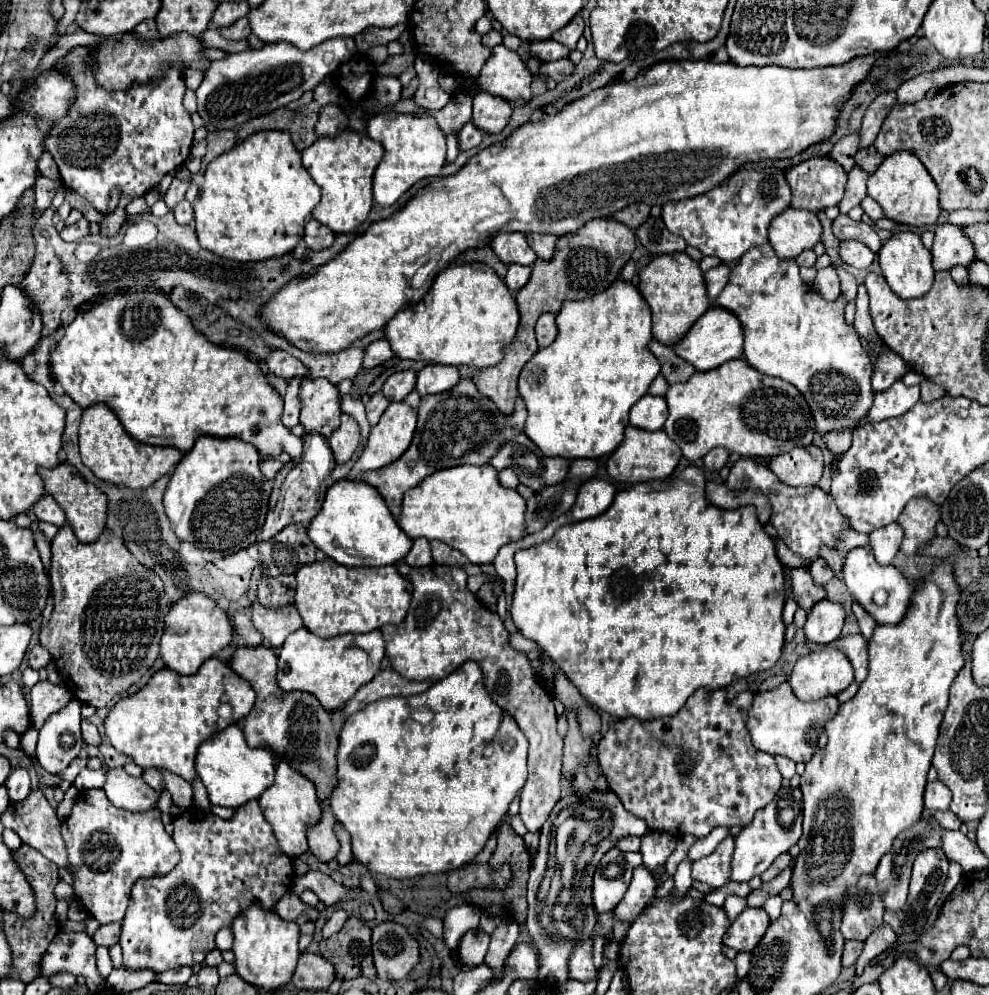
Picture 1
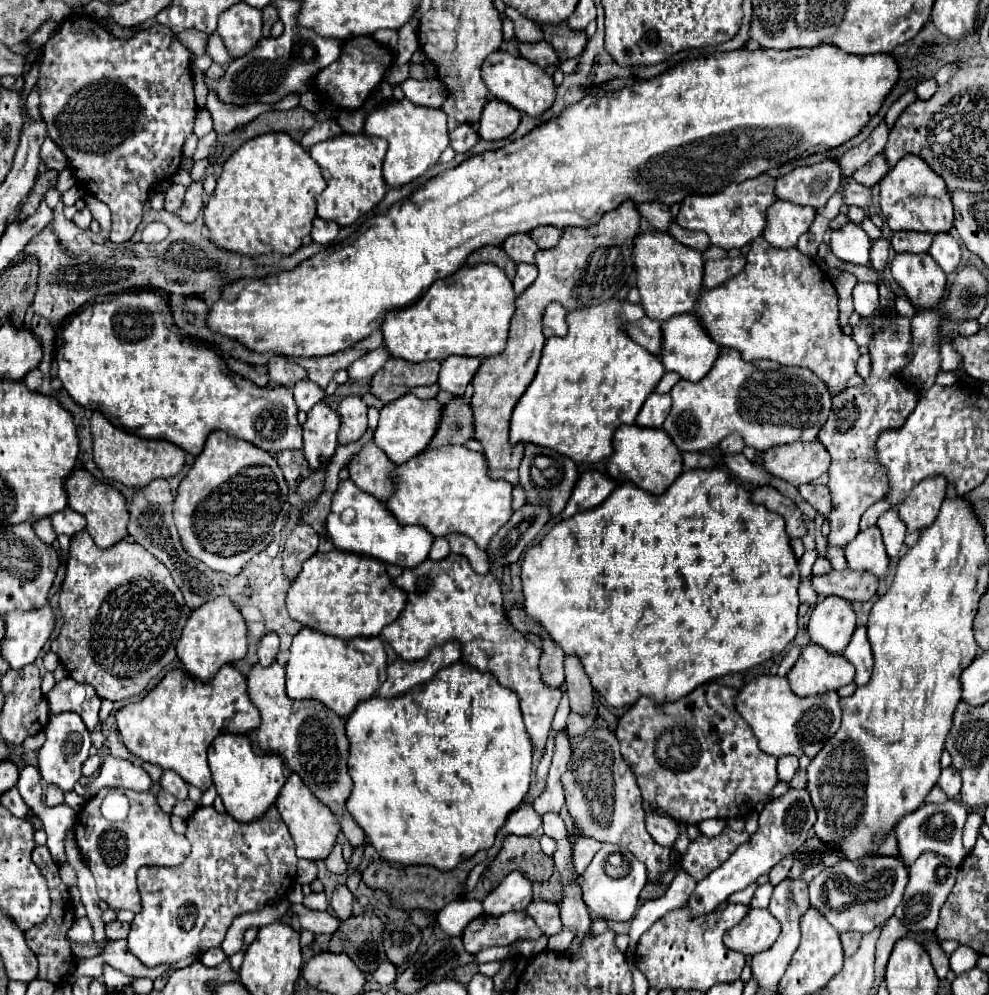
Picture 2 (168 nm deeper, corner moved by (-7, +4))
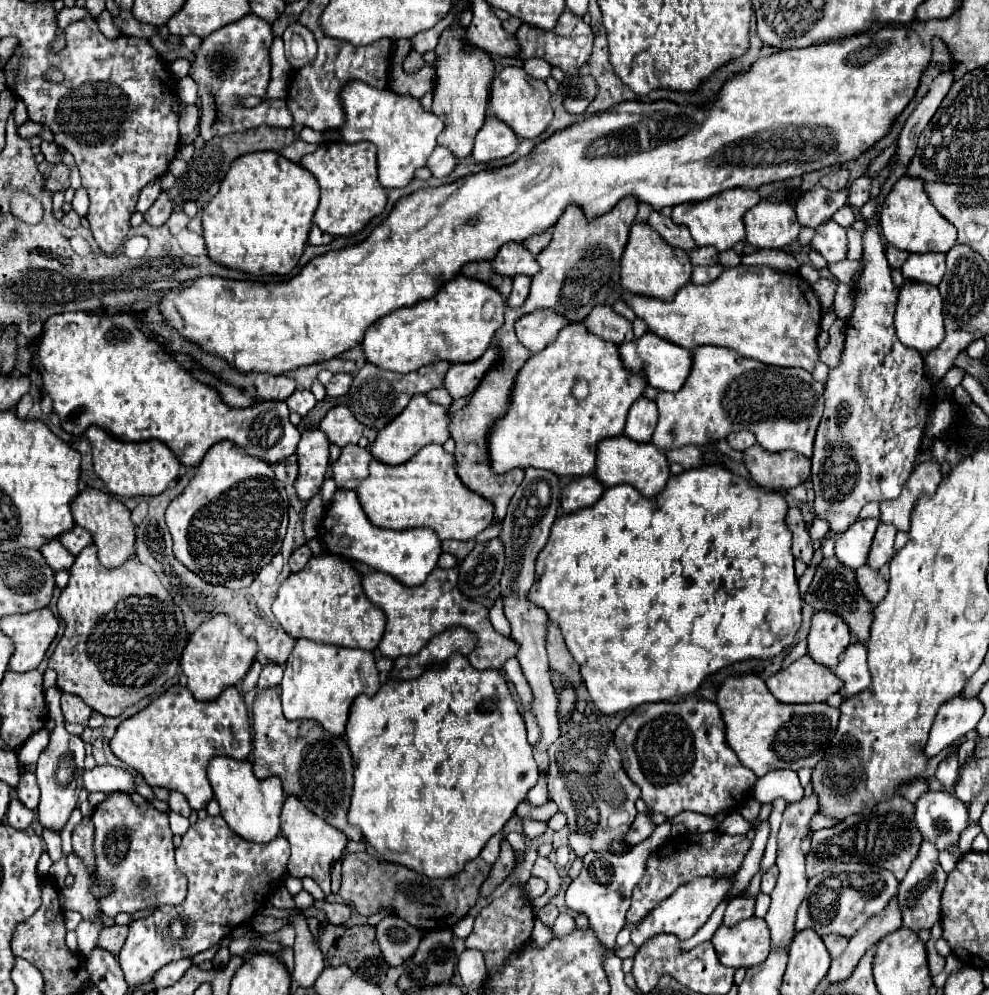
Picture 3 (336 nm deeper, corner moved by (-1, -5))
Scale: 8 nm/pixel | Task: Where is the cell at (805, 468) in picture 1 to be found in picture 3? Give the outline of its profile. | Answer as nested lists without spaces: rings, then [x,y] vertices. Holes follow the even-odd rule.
[[[754,445],[744,451],[746,467],[752,479],[760,487],[786,487],[792,489],[802,485],[810,477],[810,459],[794,453],[768,453],[760,445]]]

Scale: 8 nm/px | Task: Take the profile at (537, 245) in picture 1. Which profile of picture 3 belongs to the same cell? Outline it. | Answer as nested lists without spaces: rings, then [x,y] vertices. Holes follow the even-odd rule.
[[[544,231],[544,233],[540,233],[540,235],[532,235],[532,237],[526,239],[522,245],[524,245],[532,255],[538,255],[538,253],[550,243],[550,239],[552,239],[552,233],[550,233],[550,231]]]

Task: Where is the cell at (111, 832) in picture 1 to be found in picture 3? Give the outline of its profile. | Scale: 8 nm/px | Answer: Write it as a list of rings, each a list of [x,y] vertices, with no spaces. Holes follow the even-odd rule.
[[[114,791],[94,809],[94,859],[96,877],[100,881],[112,881],[112,891],[100,897],[98,907],[108,917],[116,913],[134,915],[156,905],[180,903],[186,895],[186,879],[176,871],[172,831],[168,827],[168,813],[160,813],[150,801],[136,805],[130,795]],[[146,879],[148,887],[142,889],[138,883]]]

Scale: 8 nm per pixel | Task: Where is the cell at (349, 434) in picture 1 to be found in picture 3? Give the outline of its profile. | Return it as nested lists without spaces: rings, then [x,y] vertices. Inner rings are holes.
[[[346,405],[332,407],[326,417],[320,421],[320,429],[328,435],[330,443],[338,447],[346,447],[350,443],[358,443],[362,437],[362,423],[354,419],[354,413]]]

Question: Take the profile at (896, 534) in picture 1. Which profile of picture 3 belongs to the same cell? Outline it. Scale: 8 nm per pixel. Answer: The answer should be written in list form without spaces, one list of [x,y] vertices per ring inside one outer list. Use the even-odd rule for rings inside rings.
[[[880,523],[876,529],[876,537],[872,543],[872,551],[868,555],[868,567],[872,569],[882,569],[894,555],[894,535],[896,529],[888,523]]]

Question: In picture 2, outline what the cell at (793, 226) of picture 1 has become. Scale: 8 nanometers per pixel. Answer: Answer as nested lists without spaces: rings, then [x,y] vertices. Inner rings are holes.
[[[776,200],[766,214],[764,238],[774,248],[792,248],[798,238],[810,228],[816,218],[816,210],[800,206],[788,200]]]

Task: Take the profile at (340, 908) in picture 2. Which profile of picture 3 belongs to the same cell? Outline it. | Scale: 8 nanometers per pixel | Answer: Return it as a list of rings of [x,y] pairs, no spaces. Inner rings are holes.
[[[292,795],[286,797],[286,803],[282,807],[280,829],[292,847],[292,855],[288,861],[288,873],[292,877],[304,877],[304,875],[312,877],[322,887],[322,891],[326,895],[330,895],[330,867],[332,867],[332,863],[336,863],[342,857],[344,847],[348,843],[346,835],[342,831],[330,827],[328,823],[322,823],[322,819],[318,819],[318,815],[314,815],[310,809],[306,809],[304,803],[300,799],[294,799]]]

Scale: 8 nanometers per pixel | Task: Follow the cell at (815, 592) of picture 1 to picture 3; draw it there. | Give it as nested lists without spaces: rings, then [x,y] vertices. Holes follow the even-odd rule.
[[[868,565],[856,571],[856,583],[858,583],[858,589],[862,589],[862,595],[866,595],[866,599],[870,599],[872,605],[878,605],[886,597],[888,585],[884,577],[878,571],[870,569]]]

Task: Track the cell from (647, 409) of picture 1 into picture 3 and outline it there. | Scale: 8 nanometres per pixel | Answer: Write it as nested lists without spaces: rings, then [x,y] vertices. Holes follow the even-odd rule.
[[[640,397],[640,399],[630,407],[624,435],[630,437],[630,439],[634,439],[634,441],[646,443],[646,441],[652,439],[652,433],[654,433],[656,423],[658,423],[656,403],[650,401],[650,399],[646,399],[646,397]]]

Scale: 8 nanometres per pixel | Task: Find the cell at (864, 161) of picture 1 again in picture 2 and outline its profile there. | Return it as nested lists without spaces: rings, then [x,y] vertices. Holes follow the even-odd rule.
[[[878,154],[876,158],[872,158],[872,162],[864,164],[860,170],[856,170],[856,174],[852,176],[858,184],[862,186],[876,186],[884,176],[888,174],[888,164],[884,162],[884,156]]]

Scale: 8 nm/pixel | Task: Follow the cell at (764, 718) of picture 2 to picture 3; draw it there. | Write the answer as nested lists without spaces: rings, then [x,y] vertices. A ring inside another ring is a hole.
[[[756,675],[728,677],[718,689],[716,703],[722,711],[722,719],[726,725],[728,745],[736,751],[740,761],[758,777],[766,775],[772,769],[812,769],[830,745],[840,719],[840,711],[830,707],[828,703],[780,703],[768,691],[766,683]]]

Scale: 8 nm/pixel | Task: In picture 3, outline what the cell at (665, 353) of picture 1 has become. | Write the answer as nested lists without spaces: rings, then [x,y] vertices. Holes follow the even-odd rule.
[[[610,305],[594,307],[590,311],[590,315],[586,317],[584,325],[596,337],[600,337],[604,341],[614,341],[618,345],[636,339],[632,333],[632,323],[626,317],[618,315]]]

